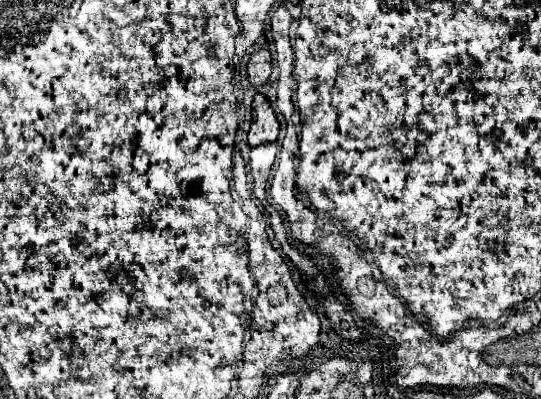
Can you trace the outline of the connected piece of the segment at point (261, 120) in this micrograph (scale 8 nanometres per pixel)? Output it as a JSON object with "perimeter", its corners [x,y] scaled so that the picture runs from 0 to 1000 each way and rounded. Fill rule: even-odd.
{"perimeter":[[[473,236],[466,256],[466,316],[458,331],[458,361],[481,366],[488,356],[506,356],[514,346],[514,326],[518,311],[499,256],[484,236]]]}

